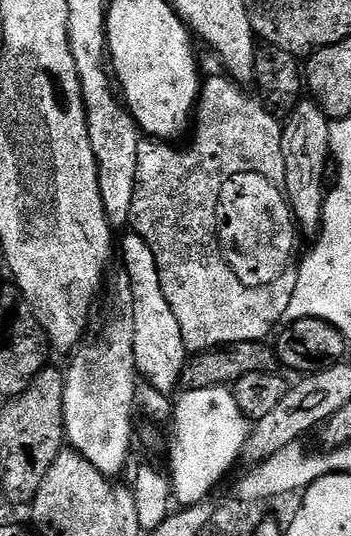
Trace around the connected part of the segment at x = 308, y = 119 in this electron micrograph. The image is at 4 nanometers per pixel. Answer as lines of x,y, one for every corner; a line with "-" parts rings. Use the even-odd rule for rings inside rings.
311,99
301,100
296,109
283,122
284,138
282,151
286,163
286,183
283,190
292,208
292,216
301,234
315,234
324,217
324,199
326,196
326,170
330,164
328,147
328,127
330,121

